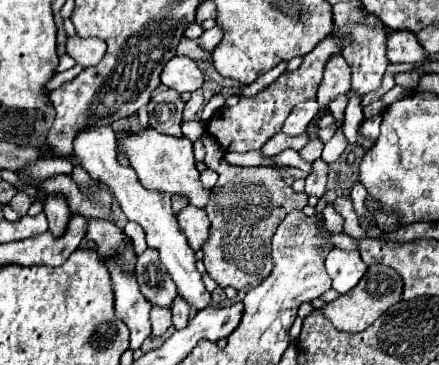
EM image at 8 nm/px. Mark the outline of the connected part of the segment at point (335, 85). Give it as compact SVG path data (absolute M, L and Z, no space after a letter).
M333 56L323 74L323 82L317 92L317 102L319 102L319 116L327 114L327 102L333 100L339 94L347 94L351 88L351 66L343 56Z

